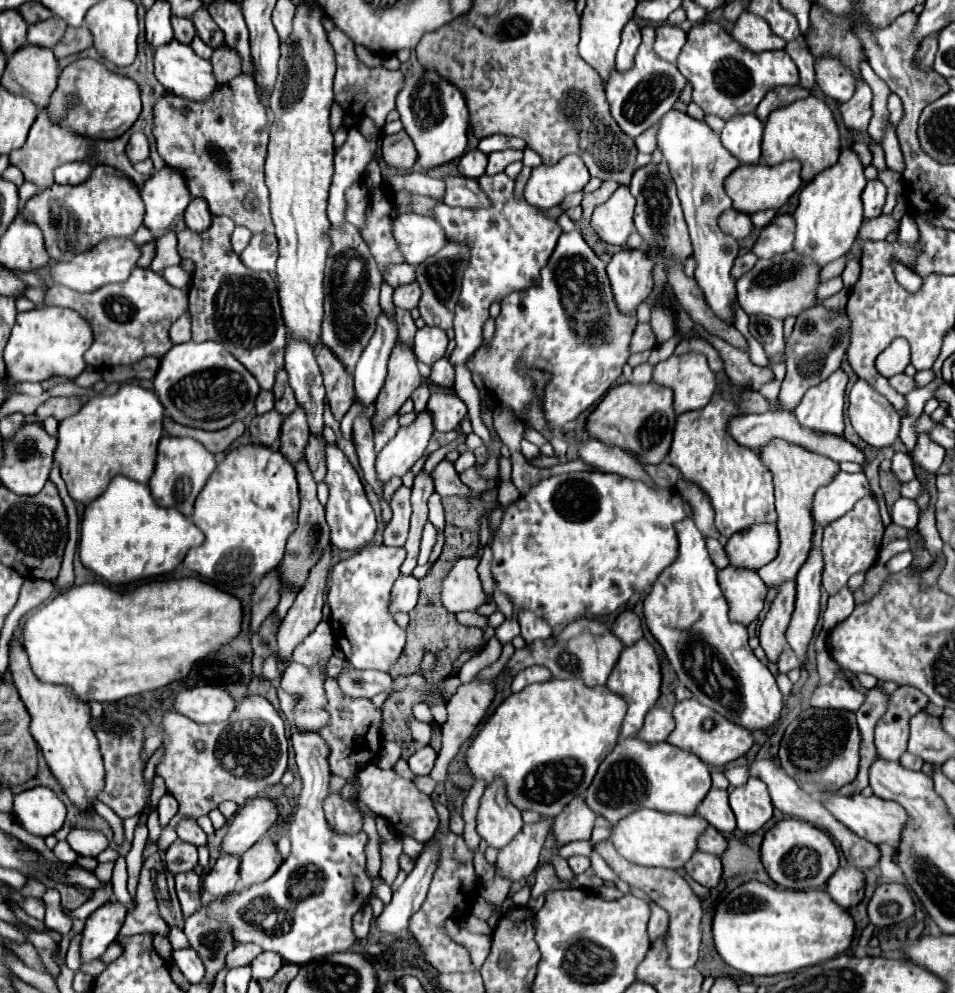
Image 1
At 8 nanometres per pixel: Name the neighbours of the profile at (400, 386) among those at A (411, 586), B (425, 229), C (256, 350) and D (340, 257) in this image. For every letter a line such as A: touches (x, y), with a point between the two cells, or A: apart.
A: apart
B: apart
C: apart
D: apart

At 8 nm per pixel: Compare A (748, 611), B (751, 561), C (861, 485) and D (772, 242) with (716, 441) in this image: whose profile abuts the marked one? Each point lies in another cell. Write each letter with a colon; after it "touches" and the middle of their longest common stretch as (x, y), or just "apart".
A: apart
B: touches (751, 526)
C: apart
D: apart

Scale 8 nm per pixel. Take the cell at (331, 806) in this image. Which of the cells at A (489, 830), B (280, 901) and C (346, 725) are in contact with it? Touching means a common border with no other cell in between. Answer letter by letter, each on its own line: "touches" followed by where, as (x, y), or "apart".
A: apart
B: touches (327, 818)
C: touches (339, 775)

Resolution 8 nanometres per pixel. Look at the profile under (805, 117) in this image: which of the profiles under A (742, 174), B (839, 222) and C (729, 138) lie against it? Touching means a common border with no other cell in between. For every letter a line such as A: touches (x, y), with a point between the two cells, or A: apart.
A: touches (786, 161)
B: touches (824, 169)
C: touches (761, 142)

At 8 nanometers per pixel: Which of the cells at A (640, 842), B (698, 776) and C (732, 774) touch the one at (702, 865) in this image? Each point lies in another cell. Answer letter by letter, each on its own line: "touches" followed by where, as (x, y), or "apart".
A: touches (689, 859)
B: apart
C: apart

